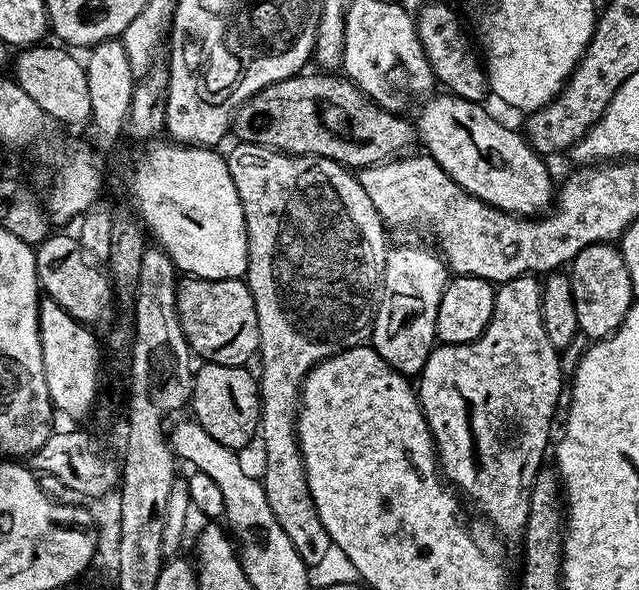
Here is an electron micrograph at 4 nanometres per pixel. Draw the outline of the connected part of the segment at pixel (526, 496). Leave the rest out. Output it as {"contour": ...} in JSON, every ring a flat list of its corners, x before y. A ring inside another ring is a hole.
{"contour":[[535,276,515,277,513,281,505,281,496,289,496,302,490,323,484,329,484,334,476,341,471,341,469,345,446,345,437,344,432,350,432,354,426,359,424,370,418,375,418,396,420,406,424,412,424,418,428,424,428,429,432,432,432,443,436,447,436,460,443,480,465,502,469,501,498,532,504,537,519,538,524,532,528,522,528,512,530,511,530,495,534,487,534,479,538,471,545,464,544,452,549,452,552,437,552,420,556,417,556,404,560,401,560,388,565,388,566,377,560,371,560,355,557,349,552,346,550,339,546,339,546,327,542,327,542,295,540,294,542,285]]}

